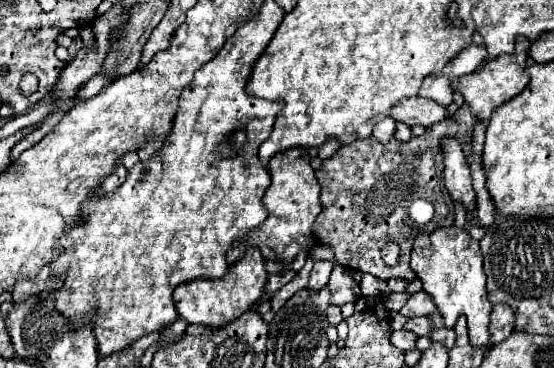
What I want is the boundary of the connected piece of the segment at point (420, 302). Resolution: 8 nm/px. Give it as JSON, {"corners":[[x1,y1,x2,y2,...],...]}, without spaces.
{"corners":[[421,290,405,302,405,306,399,310,399,314,405,318,415,318,415,316,429,316,433,310,435,310,435,304,433,304,431,296]]}

